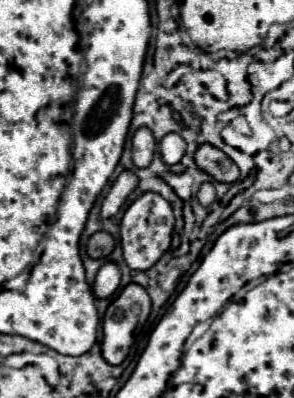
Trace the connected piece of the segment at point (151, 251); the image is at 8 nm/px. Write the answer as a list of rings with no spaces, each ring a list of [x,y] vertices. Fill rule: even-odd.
[[[147,192],[137,198],[123,214],[121,220],[121,248],[123,258],[131,270],[149,270],[171,246],[175,216],[171,204],[155,192]]]

